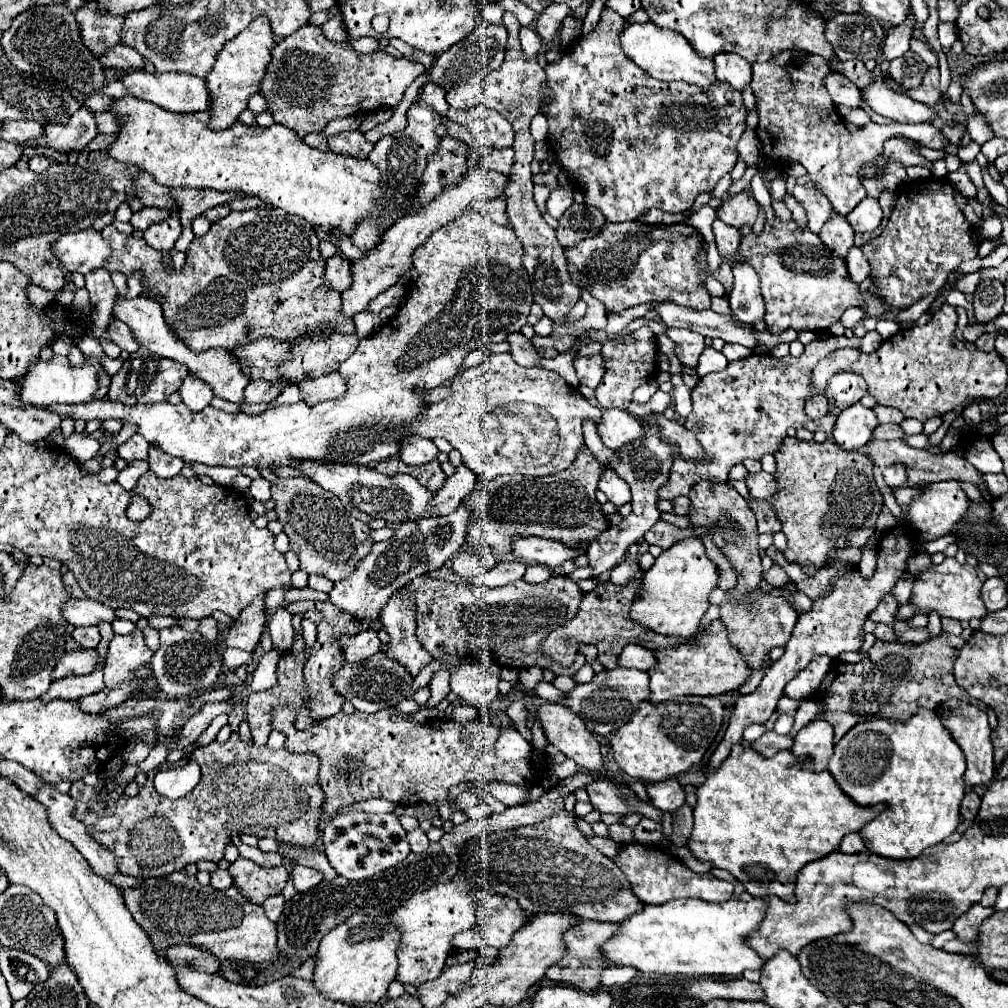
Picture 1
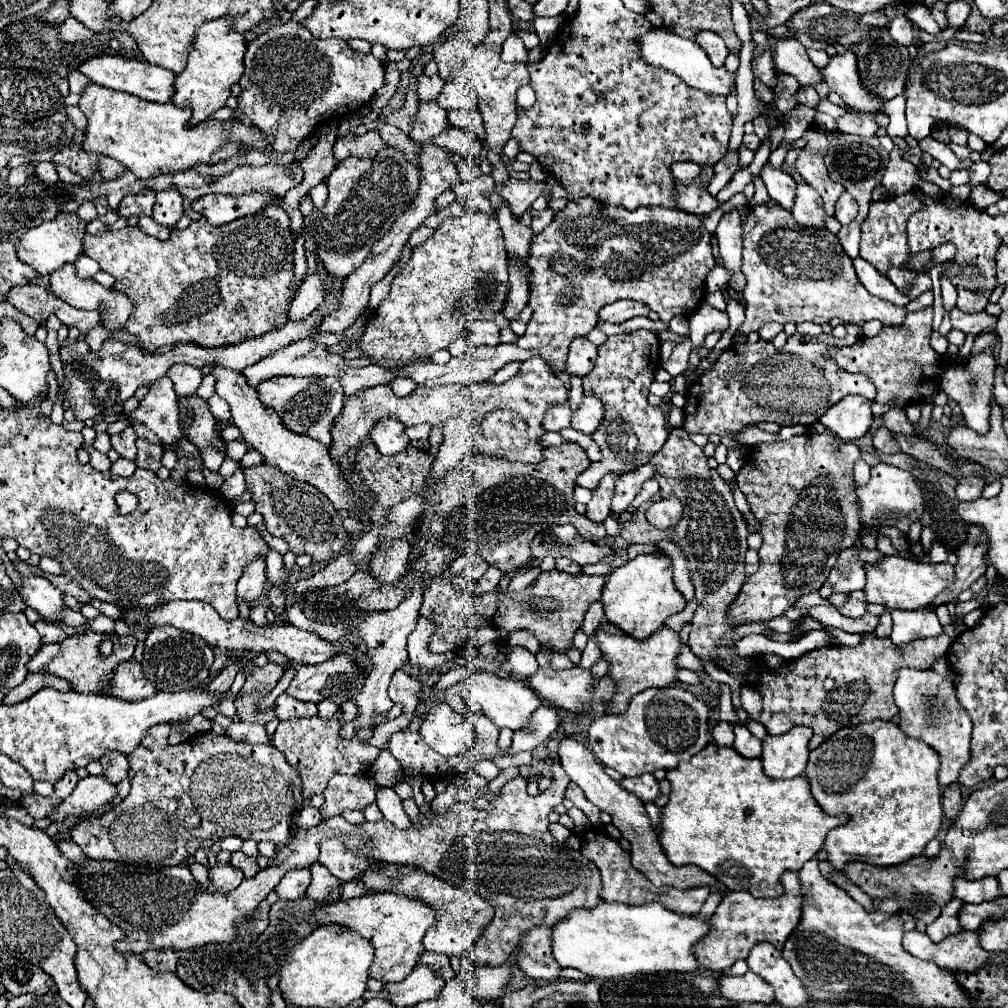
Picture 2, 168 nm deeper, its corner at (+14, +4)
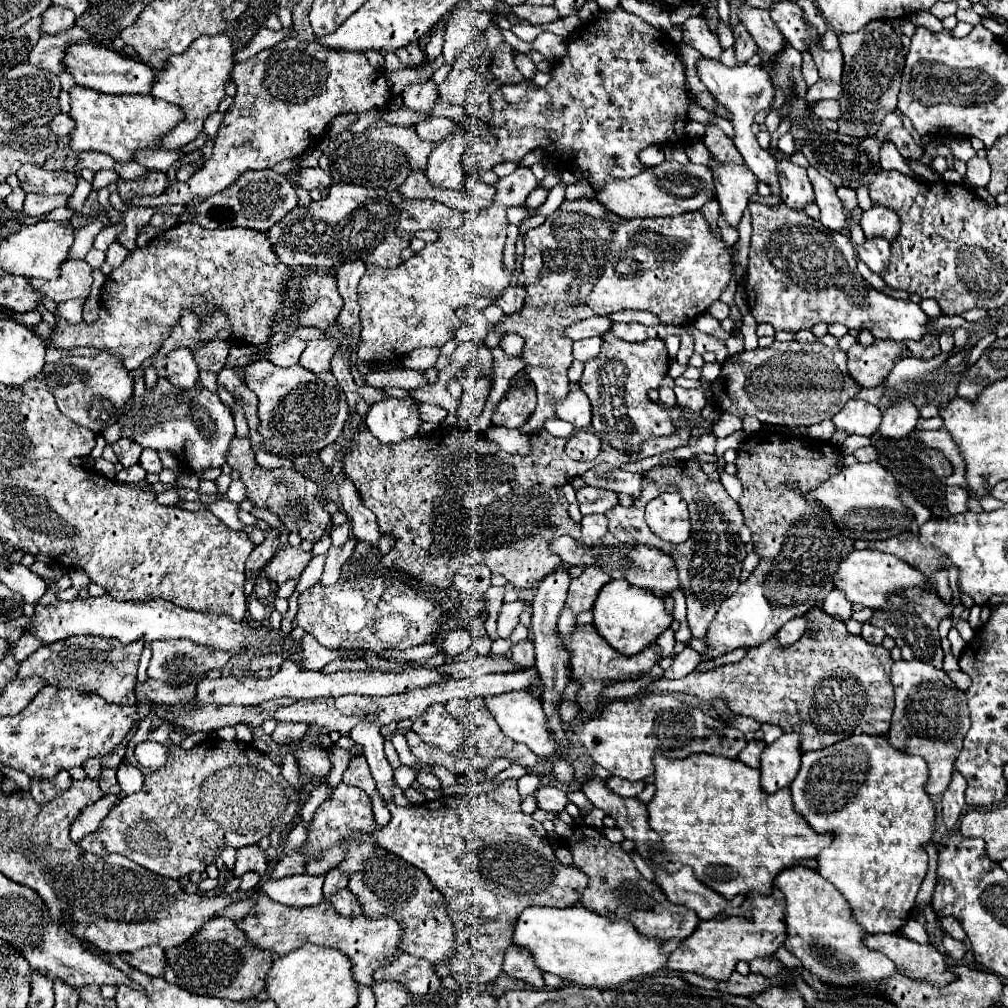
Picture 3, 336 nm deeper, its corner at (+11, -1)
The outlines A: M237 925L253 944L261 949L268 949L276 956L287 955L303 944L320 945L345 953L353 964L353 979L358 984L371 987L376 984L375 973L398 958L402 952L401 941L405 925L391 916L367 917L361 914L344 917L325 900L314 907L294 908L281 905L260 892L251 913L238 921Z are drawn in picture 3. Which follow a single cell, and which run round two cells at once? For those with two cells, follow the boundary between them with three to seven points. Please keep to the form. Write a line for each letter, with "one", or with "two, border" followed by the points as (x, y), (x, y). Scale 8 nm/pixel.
A: one

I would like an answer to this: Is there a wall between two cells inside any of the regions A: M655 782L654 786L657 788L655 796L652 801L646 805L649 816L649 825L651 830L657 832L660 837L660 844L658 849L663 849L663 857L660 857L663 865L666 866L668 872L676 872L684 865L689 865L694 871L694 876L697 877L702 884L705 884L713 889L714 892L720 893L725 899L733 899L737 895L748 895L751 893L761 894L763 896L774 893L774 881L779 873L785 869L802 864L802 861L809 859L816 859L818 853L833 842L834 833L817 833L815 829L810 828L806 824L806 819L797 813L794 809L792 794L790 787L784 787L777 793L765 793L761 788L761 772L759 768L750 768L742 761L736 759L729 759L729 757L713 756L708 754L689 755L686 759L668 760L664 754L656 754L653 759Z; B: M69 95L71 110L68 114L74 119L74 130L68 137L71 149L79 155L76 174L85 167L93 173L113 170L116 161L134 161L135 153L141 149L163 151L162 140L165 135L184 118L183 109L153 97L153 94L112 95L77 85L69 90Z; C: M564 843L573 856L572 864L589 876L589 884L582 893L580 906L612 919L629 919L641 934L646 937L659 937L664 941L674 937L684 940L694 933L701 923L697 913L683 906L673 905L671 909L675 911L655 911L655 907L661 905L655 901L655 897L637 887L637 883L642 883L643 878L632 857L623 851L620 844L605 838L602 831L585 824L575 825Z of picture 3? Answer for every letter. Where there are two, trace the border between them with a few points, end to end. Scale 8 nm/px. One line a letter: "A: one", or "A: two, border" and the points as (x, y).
A: one
B: two, border (78, 154), (87, 150), (97, 150), (108, 154), (115, 161)
C: one

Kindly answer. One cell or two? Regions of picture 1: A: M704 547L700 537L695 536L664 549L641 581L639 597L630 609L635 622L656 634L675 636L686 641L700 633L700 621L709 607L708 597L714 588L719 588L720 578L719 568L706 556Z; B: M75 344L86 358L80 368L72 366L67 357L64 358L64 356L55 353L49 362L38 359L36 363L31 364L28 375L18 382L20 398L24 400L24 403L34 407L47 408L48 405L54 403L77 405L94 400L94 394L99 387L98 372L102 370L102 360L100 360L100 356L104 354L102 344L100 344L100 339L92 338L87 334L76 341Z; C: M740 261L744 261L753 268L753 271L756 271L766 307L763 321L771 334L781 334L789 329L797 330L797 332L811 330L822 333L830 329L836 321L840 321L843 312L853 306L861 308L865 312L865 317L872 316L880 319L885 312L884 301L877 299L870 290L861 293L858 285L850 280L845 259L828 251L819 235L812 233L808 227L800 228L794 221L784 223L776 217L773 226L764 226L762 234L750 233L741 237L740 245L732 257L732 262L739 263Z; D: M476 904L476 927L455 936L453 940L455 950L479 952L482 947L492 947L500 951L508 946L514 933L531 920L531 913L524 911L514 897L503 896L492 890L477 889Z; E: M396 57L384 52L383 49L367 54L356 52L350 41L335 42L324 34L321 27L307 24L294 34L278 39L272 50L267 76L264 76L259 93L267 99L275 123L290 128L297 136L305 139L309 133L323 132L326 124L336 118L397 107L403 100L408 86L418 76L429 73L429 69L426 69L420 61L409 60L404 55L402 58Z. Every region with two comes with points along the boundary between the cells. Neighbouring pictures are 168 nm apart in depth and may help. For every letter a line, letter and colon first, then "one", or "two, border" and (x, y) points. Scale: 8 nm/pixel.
A: one
B: one
C: one
D: one
E: one

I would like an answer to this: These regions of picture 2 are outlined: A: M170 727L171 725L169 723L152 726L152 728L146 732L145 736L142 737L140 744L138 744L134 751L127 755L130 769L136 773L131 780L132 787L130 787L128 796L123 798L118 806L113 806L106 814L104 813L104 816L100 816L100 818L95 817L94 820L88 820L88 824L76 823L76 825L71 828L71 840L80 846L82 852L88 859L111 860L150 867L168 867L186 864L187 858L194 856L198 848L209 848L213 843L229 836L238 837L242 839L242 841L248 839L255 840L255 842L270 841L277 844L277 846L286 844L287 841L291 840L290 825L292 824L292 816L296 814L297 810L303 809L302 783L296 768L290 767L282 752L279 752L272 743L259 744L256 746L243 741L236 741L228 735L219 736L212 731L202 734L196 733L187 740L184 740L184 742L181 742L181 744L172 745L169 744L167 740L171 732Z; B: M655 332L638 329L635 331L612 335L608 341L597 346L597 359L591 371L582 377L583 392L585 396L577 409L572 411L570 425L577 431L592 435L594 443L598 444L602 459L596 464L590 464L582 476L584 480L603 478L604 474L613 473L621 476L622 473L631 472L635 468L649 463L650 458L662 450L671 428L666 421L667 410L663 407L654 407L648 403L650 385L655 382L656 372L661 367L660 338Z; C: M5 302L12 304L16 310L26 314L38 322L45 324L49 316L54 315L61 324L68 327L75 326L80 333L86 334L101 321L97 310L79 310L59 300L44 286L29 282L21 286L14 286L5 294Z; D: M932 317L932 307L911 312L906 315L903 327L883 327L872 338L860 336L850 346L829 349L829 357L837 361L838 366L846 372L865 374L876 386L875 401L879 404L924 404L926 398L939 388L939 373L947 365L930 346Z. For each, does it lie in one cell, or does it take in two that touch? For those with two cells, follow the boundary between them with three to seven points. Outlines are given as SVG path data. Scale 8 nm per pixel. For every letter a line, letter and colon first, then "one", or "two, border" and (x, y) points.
A: one
B: two, border (585, 395), (593, 395), (602, 405), (601, 420), (592, 432), (592, 435)
C: one
D: one

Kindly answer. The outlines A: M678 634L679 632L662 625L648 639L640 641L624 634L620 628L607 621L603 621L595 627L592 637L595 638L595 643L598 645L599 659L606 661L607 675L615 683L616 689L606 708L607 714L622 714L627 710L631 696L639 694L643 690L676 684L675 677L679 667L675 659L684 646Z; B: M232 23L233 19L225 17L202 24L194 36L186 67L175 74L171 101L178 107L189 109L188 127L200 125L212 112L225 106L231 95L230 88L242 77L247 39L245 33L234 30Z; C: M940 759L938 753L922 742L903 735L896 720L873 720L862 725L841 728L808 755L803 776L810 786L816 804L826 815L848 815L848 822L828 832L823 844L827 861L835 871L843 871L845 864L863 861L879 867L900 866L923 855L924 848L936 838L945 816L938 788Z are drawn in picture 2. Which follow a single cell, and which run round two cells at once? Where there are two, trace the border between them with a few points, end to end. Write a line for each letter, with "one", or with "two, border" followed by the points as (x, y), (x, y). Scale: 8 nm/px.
A: one
B: one
C: one

